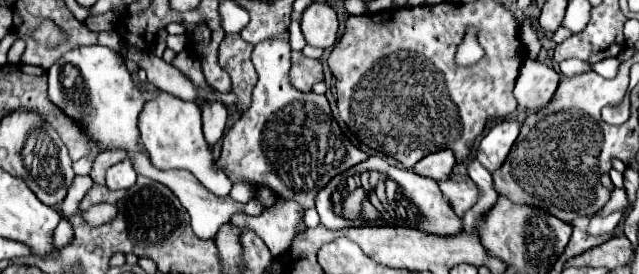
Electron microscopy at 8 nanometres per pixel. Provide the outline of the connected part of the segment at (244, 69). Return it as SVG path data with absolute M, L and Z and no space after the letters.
M226 35L218 49L218 63L232 79L232 93L238 97L236 109L244 113L250 107L258 75L253 68L253 46L240 35Z

